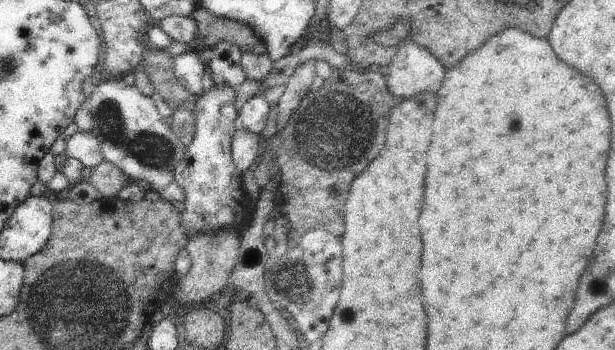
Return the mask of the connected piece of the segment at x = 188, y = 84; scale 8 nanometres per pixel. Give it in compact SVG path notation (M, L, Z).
M190 49L175 59L174 74L179 85L200 97L204 93L202 79L207 68L200 62L197 51Z

